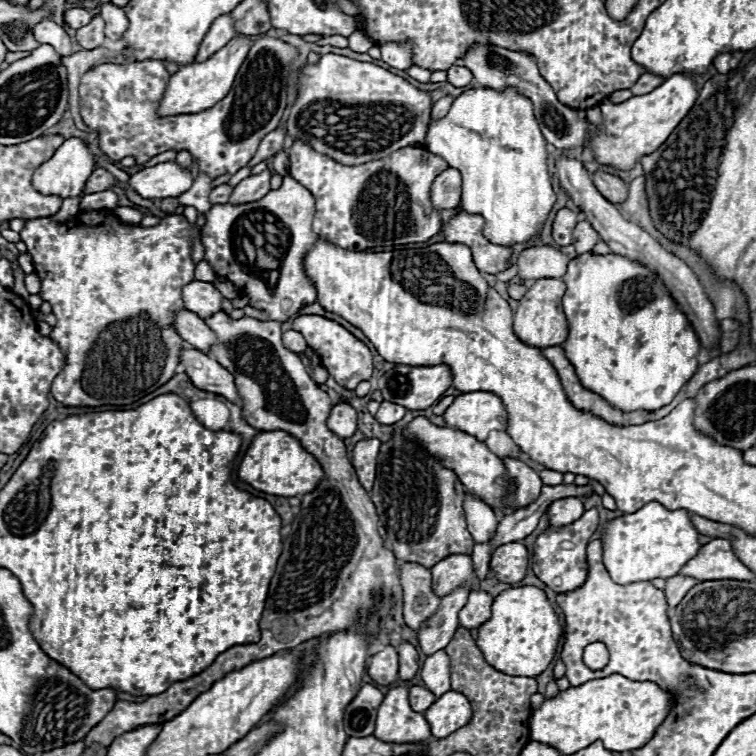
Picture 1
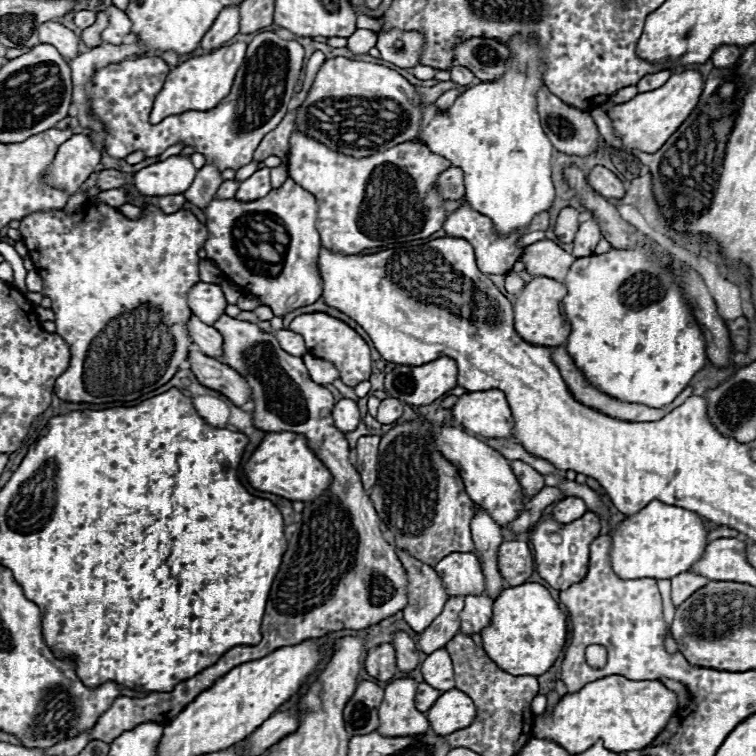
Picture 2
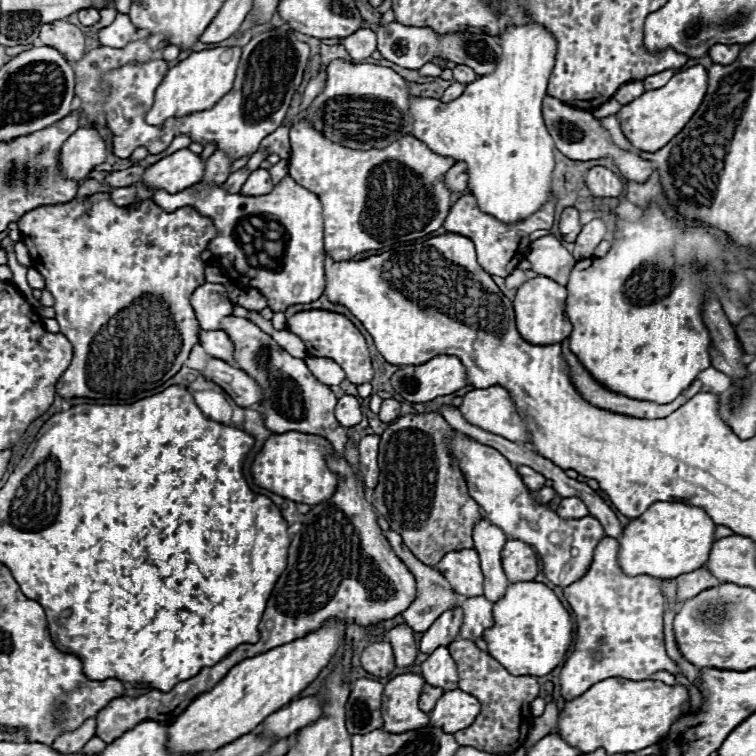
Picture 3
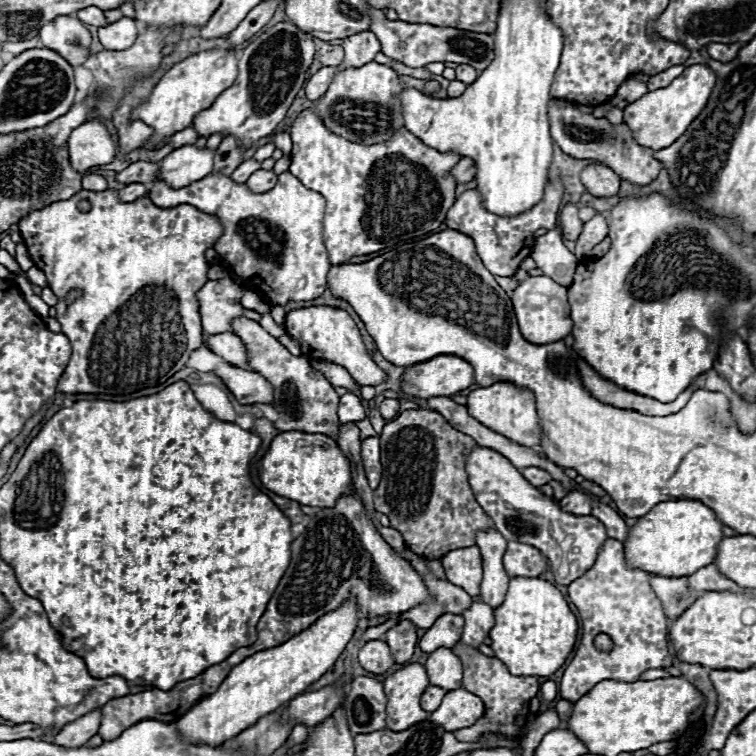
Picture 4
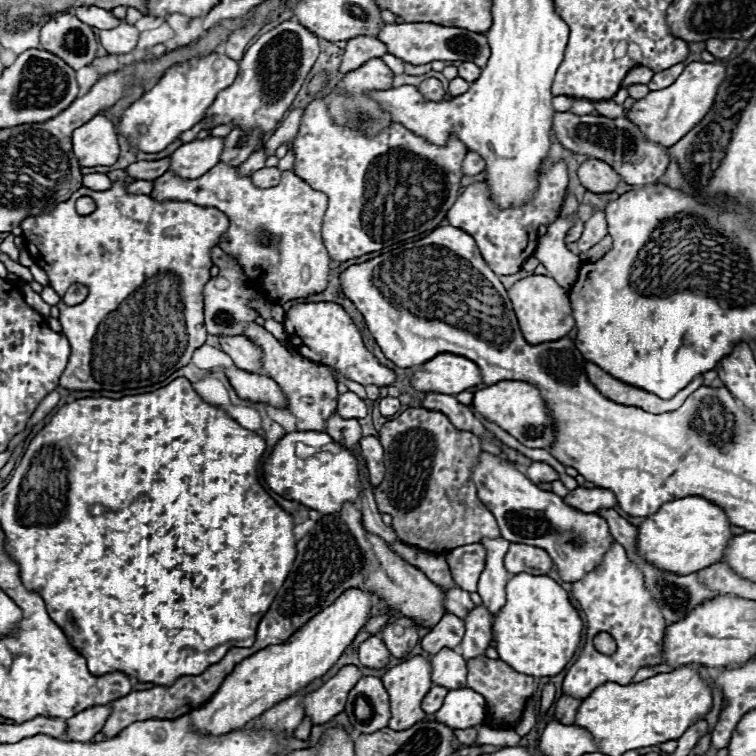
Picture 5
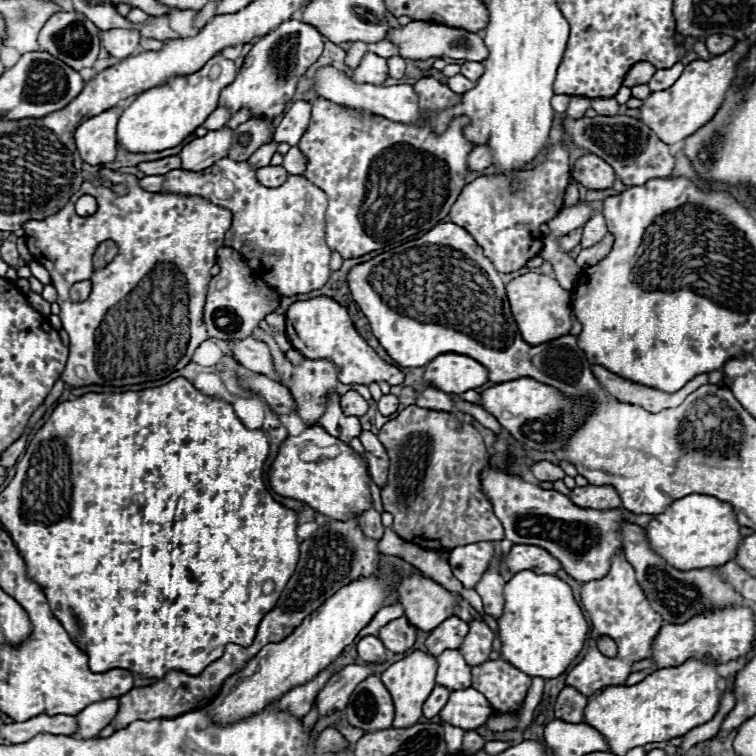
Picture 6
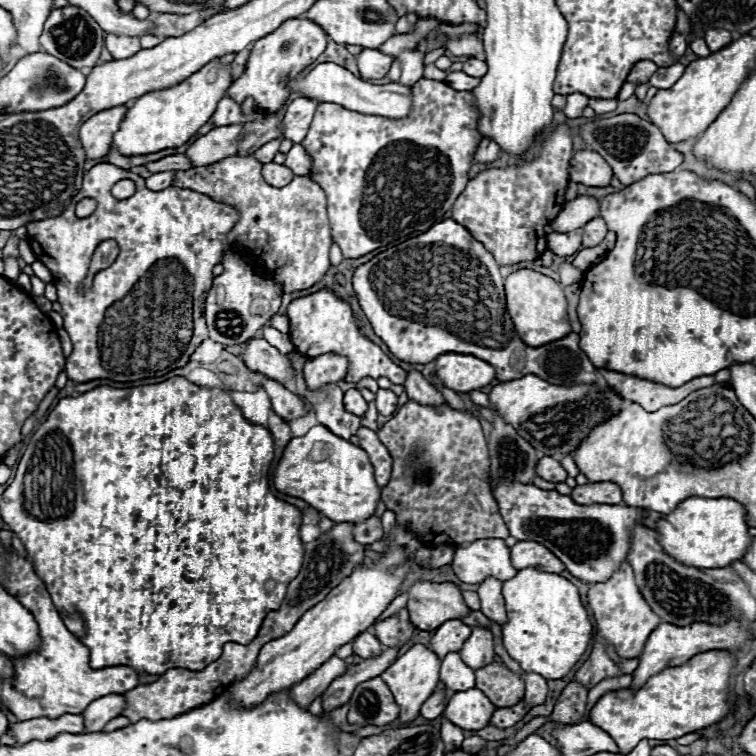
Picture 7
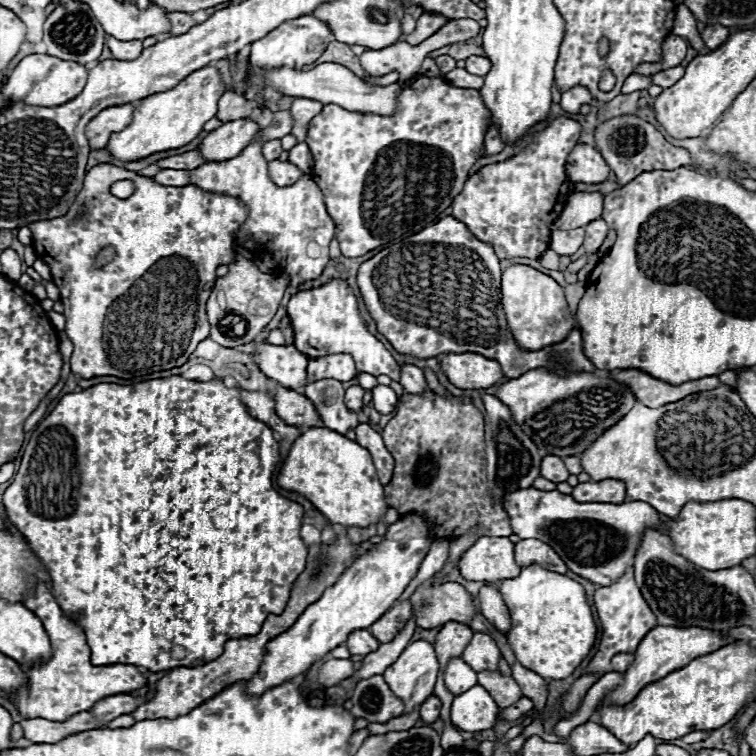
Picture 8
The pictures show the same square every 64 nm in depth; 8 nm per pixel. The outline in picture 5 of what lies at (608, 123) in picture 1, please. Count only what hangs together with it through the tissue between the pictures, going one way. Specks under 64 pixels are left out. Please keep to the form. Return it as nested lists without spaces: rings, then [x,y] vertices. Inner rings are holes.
[[[716,60],[712,64],[710,62],[690,62],[672,86],[650,92],[646,98],[638,100],[626,112],[626,116],[636,126],[640,126],[640,130],[646,134],[648,140],[670,148],[684,134],[688,134],[688,130],[692,130],[696,122],[700,122],[708,114],[708,110],[714,106],[720,82],[724,82],[724,78],[726,78],[726,60]]]

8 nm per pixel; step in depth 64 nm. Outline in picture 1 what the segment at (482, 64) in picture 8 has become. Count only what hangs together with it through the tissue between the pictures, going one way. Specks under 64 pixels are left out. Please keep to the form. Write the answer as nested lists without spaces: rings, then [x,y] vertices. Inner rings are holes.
[[[464,66],[448,68],[448,82],[454,86],[468,86],[472,82],[472,72]]]

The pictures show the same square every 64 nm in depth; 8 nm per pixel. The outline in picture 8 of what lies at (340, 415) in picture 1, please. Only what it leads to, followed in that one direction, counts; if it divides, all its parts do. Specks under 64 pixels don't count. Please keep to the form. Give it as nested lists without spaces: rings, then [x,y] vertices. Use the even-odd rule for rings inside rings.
[[[350,386],[350,388],[346,390],[346,406],[348,406],[350,410],[354,410],[354,412],[362,410],[362,408],[364,408],[362,396],[364,396],[364,388],[360,388],[360,386]]]

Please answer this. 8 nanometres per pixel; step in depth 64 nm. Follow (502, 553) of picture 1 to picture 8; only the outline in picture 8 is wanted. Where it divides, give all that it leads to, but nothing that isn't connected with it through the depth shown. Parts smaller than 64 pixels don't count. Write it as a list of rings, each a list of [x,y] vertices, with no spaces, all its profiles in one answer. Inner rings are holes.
[[[528,538],[528,540],[516,542],[514,554],[516,554],[516,562],[520,566],[530,566],[532,562],[538,562],[544,568],[556,570],[560,574],[568,572],[564,560],[552,550],[552,546],[548,546],[546,542],[540,542],[538,538]]]

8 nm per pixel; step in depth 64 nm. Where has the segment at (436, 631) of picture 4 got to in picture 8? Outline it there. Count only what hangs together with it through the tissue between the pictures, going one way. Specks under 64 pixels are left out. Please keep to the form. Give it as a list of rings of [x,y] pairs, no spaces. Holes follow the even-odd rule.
[[[446,622],[442,626],[442,630],[436,636],[434,648],[436,648],[436,656],[440,662],[440,674],[444,672],[444,666],[448,664],[448,658],[460,658],[464,648],[468,646],[468,642],[472,640],[474,632],[458,622]]]

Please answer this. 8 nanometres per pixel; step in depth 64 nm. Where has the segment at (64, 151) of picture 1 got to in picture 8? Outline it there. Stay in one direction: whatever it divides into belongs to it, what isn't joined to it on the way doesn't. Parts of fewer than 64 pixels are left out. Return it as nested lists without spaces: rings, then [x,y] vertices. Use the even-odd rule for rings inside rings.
[[[120,104],[120,106],[110,106],[102,110],[96,118],[92,118],[86,128],[90,148],[92,150],[104,148],[112,132],[124,130],[132,122],[132,110],[136,110],[134,104]]]

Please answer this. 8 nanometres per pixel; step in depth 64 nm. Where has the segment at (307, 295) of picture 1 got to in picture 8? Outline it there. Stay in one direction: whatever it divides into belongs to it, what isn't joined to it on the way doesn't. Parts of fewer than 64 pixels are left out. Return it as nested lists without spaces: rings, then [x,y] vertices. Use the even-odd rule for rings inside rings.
[[[254,142],[236,158],[206,162],[204,166],[190,170],[190,184],[200,186],[202,190],[240,198],[248,208],[248,218],[236,232],[236,238],[252,234],[258,250],[274,252],[278,268],[290,274],[290,284],[300,286],[302,282],[314,280],[322,274],[324,266],[330,260],[328,244],[334,238],[336,226],[326,212],[324,196],[311,175],[304,175],[290,186],[276,186],[270,180],[260,146],[264,146],[264,142]]]

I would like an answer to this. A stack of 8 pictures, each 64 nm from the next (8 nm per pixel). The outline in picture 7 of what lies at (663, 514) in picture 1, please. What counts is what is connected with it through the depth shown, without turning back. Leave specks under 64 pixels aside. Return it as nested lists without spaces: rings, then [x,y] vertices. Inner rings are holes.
[[[686,498],[672,514],[656,522],[662,548],[678,562],[694,568],[724,568],[744,558],[752,544],[746,508],[732,498]]]

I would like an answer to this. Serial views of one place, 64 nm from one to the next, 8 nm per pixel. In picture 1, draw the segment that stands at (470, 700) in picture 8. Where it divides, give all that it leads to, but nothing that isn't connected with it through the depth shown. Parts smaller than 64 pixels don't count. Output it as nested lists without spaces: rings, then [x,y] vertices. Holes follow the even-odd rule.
[[[450,690],[442,694],[424,712],[424,716],[432,726],[432,736],[446,738],[448,734],[460,730],[460,726],[468,724],[468,718],[472,718],[472,708],[468,698],[464,698],[464,694]]]

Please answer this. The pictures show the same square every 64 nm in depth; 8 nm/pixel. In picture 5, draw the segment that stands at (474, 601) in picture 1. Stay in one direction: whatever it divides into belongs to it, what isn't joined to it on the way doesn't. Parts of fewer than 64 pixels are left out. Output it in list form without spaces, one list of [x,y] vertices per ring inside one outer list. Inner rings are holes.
[[[478,606],[464,618],[466,622],[466,634],[460,642],[460,652],[466,660],[480,658],[486,654],[486,648],[490,648],[492,642],[492,614]]]

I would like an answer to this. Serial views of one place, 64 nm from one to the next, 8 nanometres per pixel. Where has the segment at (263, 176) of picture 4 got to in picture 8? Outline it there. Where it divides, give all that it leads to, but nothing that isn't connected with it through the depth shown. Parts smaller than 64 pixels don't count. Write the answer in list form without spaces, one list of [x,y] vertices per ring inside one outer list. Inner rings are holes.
[[[272,160],[268,164],[268,172],[270,172],[272,182],[276,182],[278,186],[290,186],[292,182],[296,182],[296,180],[300,180],[304,176],[304,172],[300,168],[296,168],[294,164],[290,164],[288,160],[286,162]]]

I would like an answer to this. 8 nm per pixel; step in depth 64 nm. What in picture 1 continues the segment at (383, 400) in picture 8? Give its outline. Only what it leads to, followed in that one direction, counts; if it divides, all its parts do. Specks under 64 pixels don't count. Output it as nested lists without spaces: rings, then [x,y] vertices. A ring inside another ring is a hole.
[[[384,400],[384,402],[380,404],[380,410],[376,412],[376,420],[378,420],[380,424],[394,424],[394,422],[402,420],[404,412],[406,412],[404,406],[394,404],[394,402],[386,402],[386,400]]]

